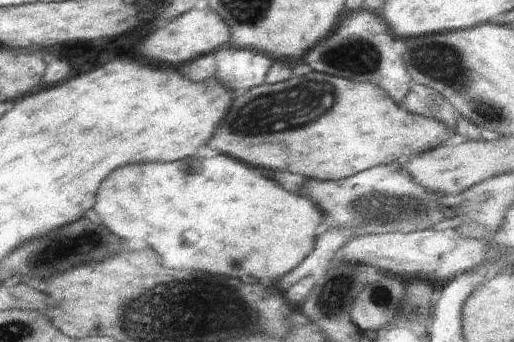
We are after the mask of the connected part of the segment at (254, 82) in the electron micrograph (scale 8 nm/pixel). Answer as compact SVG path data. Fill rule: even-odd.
M226 46L216 52L216 76L218 80L232 86L236 94L244 94L244 90L265 83L266 74L273 62L270 56L262 52Z

